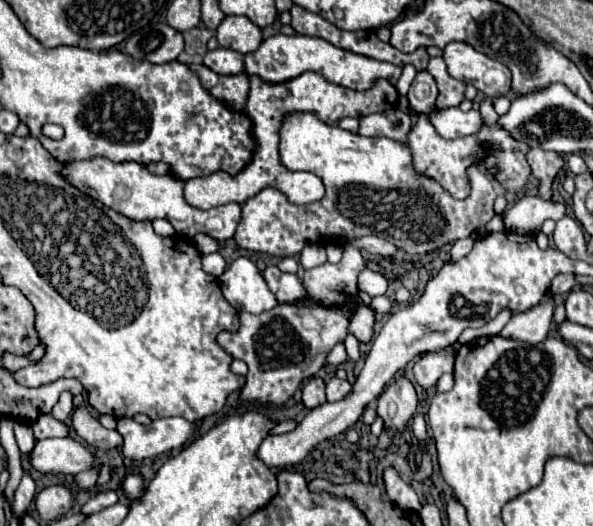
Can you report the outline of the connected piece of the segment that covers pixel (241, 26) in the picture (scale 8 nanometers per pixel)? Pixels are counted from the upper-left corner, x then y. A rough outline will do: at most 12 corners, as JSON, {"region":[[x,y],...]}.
{"region":[[225,16],[217,28],[223,48],[249,54],[263,30],[247,16]]}

